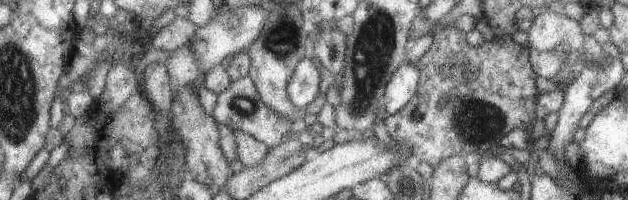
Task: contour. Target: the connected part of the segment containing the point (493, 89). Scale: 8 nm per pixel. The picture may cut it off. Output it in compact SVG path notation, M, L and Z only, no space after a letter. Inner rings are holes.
M453 23L445 29L439 29L433 35L433 45L431 49L421 57L419 67L421 67L421 87L417 97L399 113L395 115L385 115L385 127L387 133L391 135L391 139L397 145L409 145L413 149L415 161L417 163L427 163L429 167L437 169L445 159L449 159L451 155L465 155L467 151L471 153L481 153L481 155L495 155L495 151L499 149L499 141L509 135L513 129L523 129L527 127L529 133L529 149L537 151L537 147L543 141L535 141L535 137L531 137L531 127L535 127L537 123L537 71L531 63L531 53L529 53L529 43L527 45L519 45L515 43L511 37L507 39L497 39L497 41L485 41L481 47L471 47L465 41L467 33L461 33L457 29L453 29ZM455 63L463 63L469 65L469 69L473 71L473 83L465 85L459 79L443 79L439 75L441 67L445 65L455 65Z

